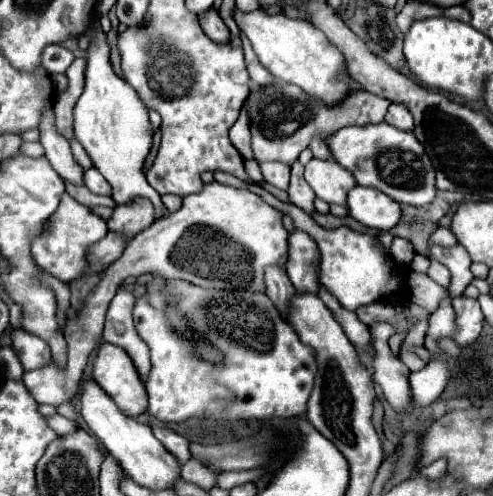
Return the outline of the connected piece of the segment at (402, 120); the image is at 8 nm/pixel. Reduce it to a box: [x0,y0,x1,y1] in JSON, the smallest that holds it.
[386,104,414,130]

